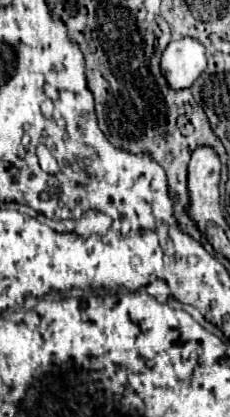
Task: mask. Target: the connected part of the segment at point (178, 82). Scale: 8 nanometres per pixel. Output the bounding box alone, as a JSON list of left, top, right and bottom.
[161,36,205,90]

